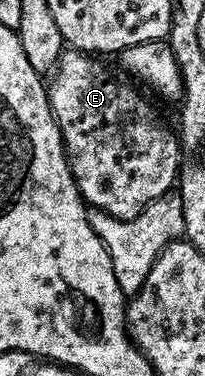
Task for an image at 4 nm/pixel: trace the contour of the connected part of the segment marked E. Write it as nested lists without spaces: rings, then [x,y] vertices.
[[[73,48],[63,49],[61,56],[58,58],[58,64],[54,67],[52,77],[49,79],[48,85],[46,86],[46,95],[50,101],[50,107],[54,113],[56,124],[62,133],[62,147],[66,150],[66,159],[70,165],[70,171],[74,177],[74,182],[78,185],[78,190],[82,194],[82,201],[86,203],[87,207],[102,209],[104,214],[110,219],[128,221],[132,220],[134,217],[140,216],[140,214],[144,212],[146,206],[152,204],[157,198],[164,197],[165,194],[171,193],[172,187],[175,185],[176,179],[180,174],[180,161],[178,162],[178,154],[180,155],[180,138],[175,131],[173,134],[173,132],[166,127],[166,122],[158,115],[157,108],[137,90],[139,87],[135,85],[133,81],[130,81],[131,83],[121,82],[121,80],[102,62],[105,61],[99,60],[97,57],[91,56],[83,51]]]

